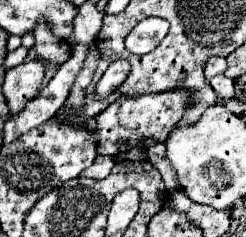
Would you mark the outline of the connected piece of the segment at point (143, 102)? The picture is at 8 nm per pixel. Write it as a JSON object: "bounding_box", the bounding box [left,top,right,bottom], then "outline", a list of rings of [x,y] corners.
{"bounding_box":[98,89,192,155],"outline":[[[172,89],[162,93],[148,93],[142,97],[122,95],[112,105],[108,105],[98,117],[98,155],[118,155],[130,147],[150,149],[156,143],[166,141],[168,133],[180,123],[186,109],[190,107],[192,93],[188,89]]]}

